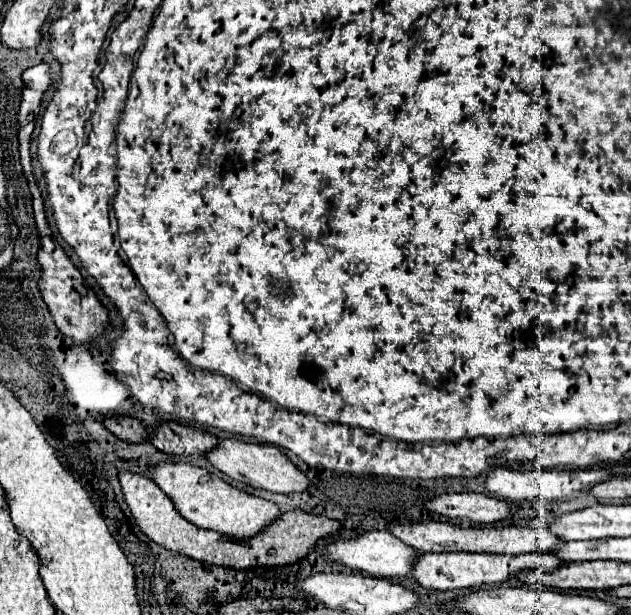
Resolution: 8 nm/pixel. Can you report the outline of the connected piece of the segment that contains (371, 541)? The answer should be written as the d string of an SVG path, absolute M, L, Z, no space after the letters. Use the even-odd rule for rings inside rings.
M366 532L356 540L336 540L326 546L328 558L340 564L346 564L354 570L360 570L374 578L400 578L410 576L422 552L416 548L408 548L408 544L400 544L400 540L392 532Z

